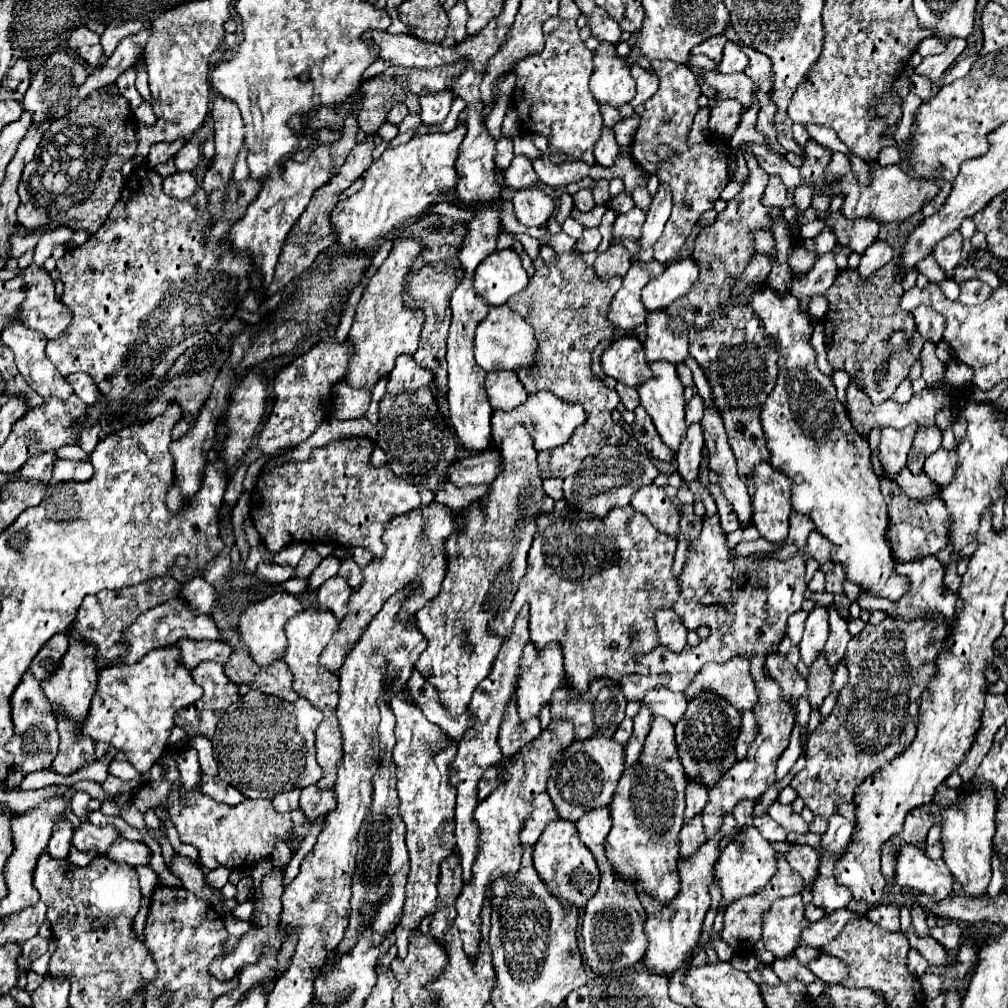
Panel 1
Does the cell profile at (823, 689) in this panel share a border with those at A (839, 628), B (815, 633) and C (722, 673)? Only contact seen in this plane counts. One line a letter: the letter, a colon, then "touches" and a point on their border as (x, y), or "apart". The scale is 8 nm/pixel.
A: touches (827, 660)
B: touches (815, 657)
C: apart

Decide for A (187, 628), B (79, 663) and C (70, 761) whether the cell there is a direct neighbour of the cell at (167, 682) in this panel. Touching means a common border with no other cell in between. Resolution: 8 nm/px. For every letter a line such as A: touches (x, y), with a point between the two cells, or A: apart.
A: touches (146, 653)
B: touches (91, 698)
C: touches (86, 736)

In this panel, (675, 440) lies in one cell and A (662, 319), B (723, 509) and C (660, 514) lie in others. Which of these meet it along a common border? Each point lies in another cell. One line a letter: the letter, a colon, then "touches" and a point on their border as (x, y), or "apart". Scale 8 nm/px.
A: touches (664, 360)
B: apart
C: apart

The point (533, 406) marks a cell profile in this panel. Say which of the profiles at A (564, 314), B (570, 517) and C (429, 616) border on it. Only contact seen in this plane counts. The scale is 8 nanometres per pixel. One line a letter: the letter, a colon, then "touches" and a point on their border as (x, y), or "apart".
A: touches (570, 402)
B: apart
C: touches (526, 430)

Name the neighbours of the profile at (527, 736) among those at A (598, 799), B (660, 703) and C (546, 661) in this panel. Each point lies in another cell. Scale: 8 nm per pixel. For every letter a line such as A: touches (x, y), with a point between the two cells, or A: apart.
A: apart
B: apart
C: touches (518, 715)

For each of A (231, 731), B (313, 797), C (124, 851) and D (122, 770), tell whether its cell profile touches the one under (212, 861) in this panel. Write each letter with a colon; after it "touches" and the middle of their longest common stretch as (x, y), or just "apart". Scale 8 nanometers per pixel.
A: touches (259, 798)
B: touches (305, 814)
C: apart
D: apart

